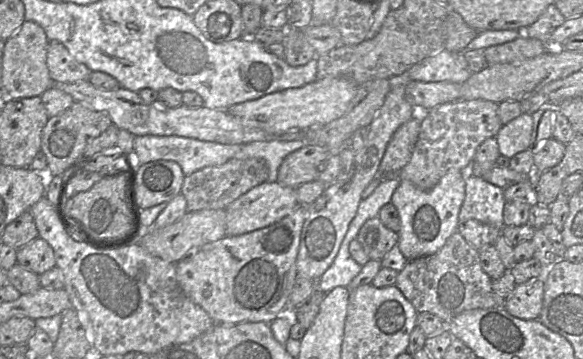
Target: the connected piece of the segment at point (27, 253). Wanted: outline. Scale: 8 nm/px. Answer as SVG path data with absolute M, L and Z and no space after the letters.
M39 237L16 249L16 257L17 264L37 275L56 267L53 249Z

